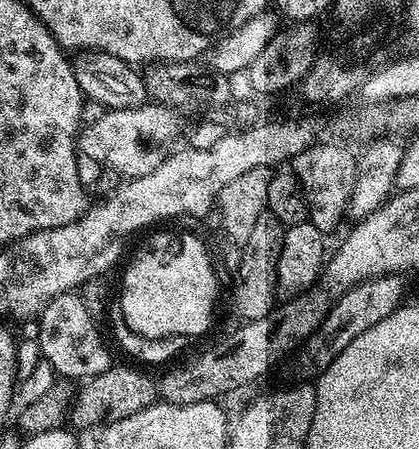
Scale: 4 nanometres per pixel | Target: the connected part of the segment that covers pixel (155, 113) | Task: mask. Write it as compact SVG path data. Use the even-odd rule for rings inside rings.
M146 103L135 109L108 108L98 119L80 128L78 152L89 159L97 159L103 167L113 167L123 179L149 175L149 171L161 167L179 137L179 117L175 113L178 112L172 106L158 103Z

